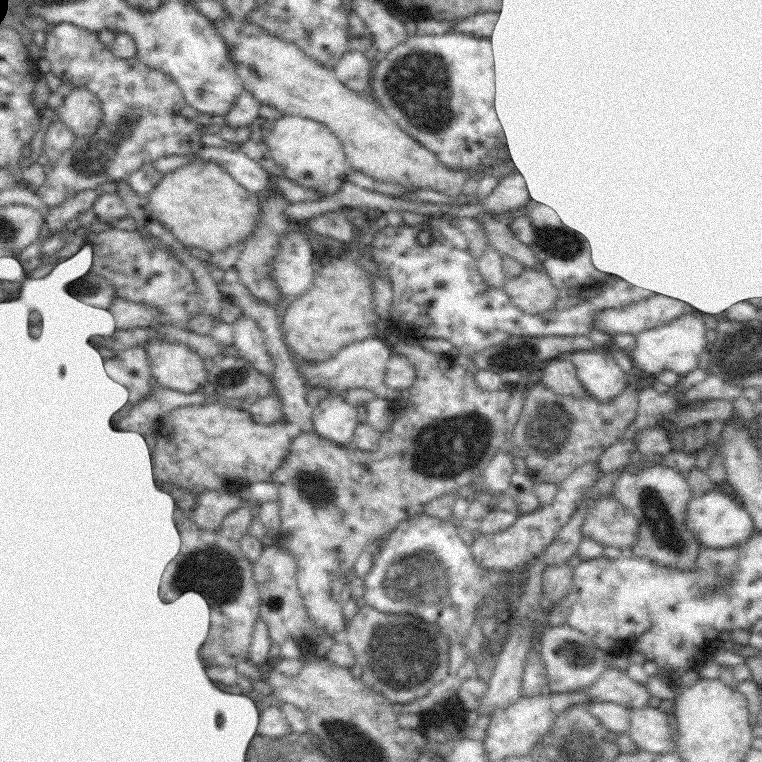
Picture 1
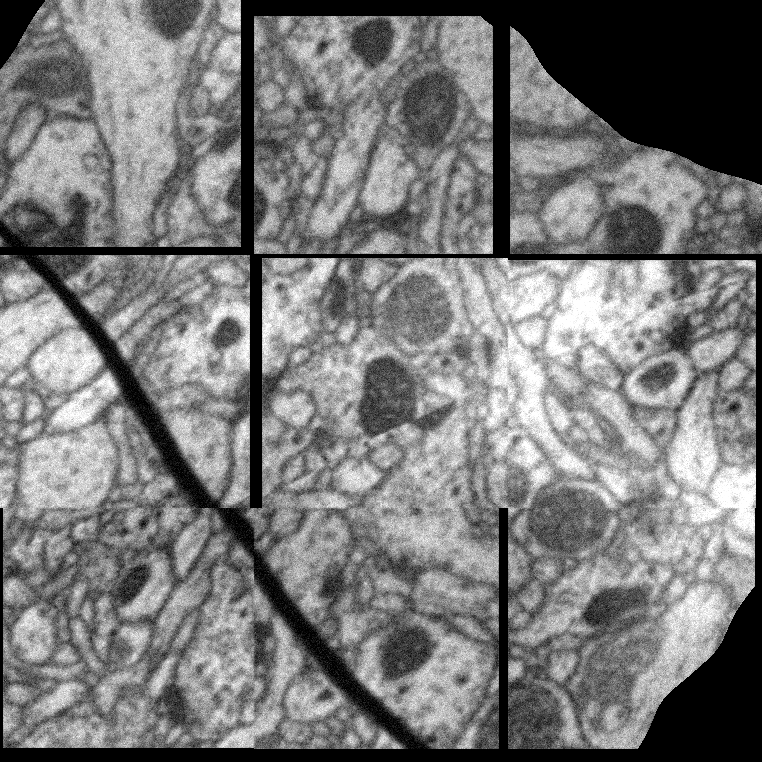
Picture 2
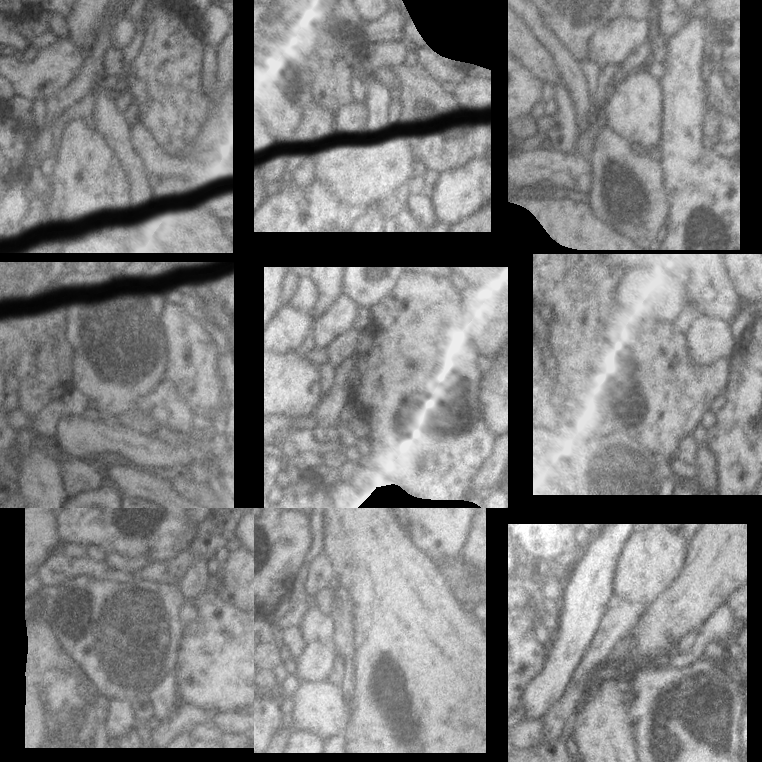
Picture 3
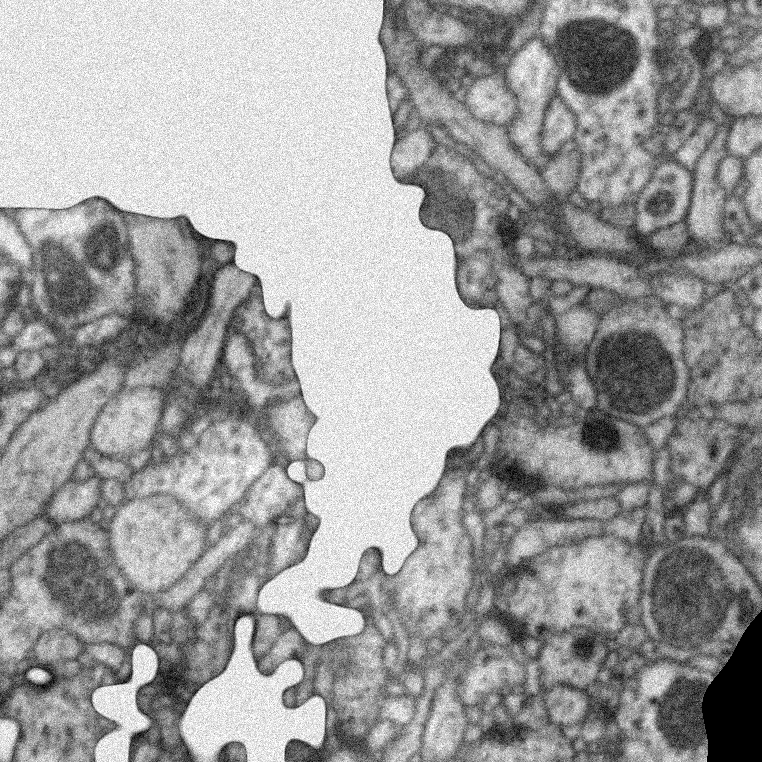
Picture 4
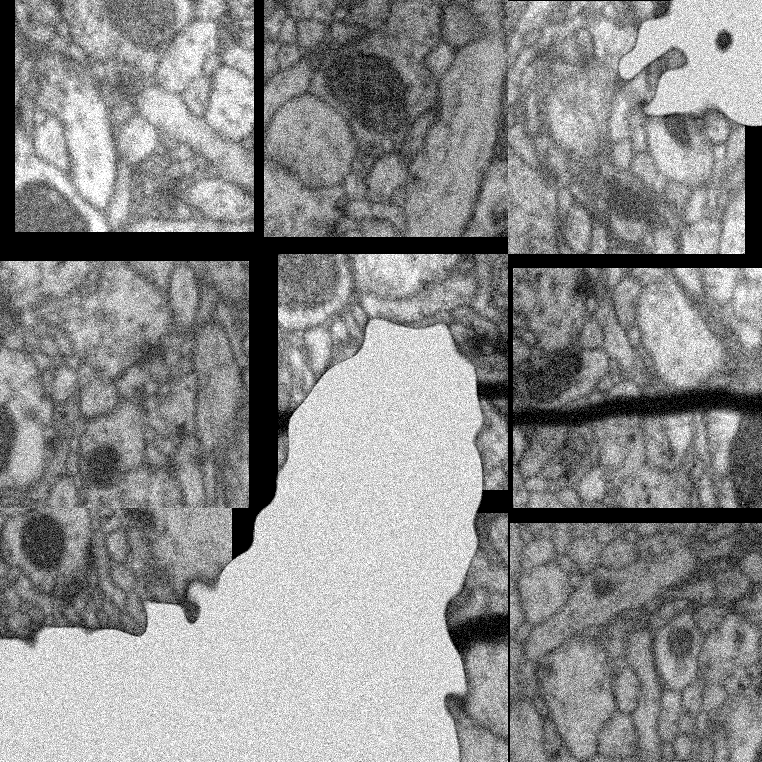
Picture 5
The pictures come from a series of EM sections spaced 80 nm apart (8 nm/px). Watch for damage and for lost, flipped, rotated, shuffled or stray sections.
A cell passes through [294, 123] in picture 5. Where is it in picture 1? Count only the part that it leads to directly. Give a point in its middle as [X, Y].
[202, 206]

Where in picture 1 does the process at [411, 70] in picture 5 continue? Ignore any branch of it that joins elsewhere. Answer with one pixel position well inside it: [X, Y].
[145, 116]

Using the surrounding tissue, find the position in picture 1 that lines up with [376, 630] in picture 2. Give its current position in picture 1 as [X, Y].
[215, 544]

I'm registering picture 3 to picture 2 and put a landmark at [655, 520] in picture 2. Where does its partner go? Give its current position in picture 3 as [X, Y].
[31, 356]

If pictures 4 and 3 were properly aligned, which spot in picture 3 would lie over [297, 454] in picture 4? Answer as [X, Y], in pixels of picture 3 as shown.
[223, 246]

